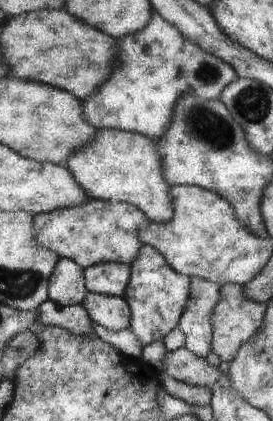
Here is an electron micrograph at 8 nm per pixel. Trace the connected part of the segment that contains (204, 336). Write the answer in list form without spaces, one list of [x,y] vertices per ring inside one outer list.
[[[192,278],[192,297],[178,329],[184,333],[184,348],[194,356],[206,359],[211,351],[213,308],[219,299],[220,286],[201,278]]]

